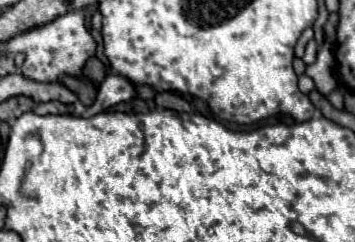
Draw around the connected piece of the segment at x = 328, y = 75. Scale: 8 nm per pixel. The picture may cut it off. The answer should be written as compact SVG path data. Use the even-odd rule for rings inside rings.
M330 44L320 46L316 62L306 66L306 74L314 80L320 94L328 96L334 90L334 52Z

